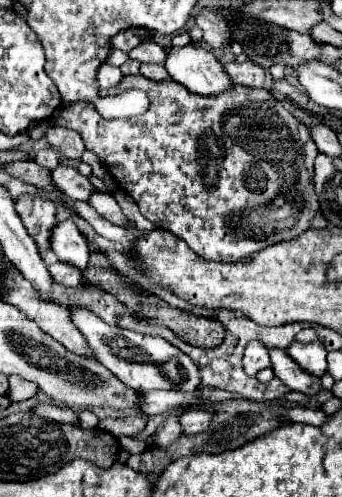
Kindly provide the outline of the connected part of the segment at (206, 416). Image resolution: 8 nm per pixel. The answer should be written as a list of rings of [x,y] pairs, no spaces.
[[[191,408],[181,414],[181,424],[183,424],[183,434],[199,434],[209,428],[213,420],[215,410],[203,410],[203,408]]]

